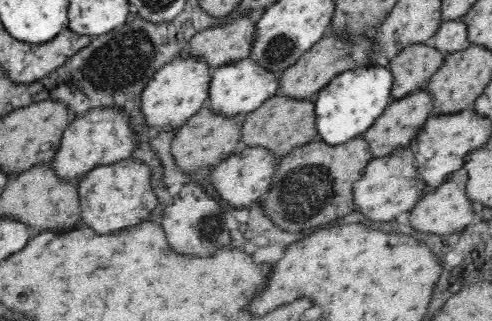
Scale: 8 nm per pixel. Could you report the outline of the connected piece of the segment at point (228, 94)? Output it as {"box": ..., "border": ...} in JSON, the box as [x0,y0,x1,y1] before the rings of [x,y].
{"box":[210,57,280,117],"border":[[[250,57],[217,67],[211,77],[210,110],[224,114],[226,117],[244,116],[258,110],[268,98],[279,94],[280,76],[280,72],[273,73],[251,60]]]}

